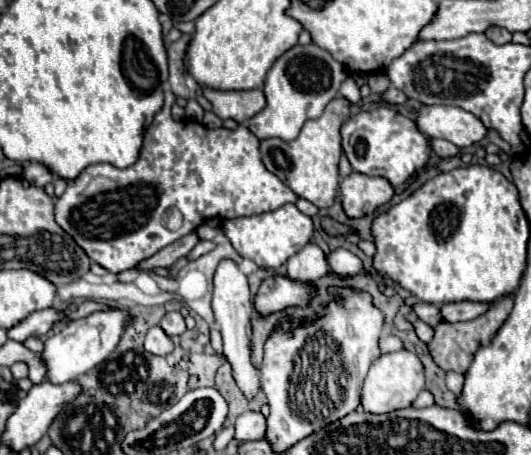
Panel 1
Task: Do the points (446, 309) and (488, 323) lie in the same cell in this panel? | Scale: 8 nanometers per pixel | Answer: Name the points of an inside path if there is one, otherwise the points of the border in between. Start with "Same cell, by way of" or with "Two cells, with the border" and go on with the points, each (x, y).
Two cells, with the border (443, 320), (447, 322), (474, 320), (485, 314), (487, 310), (490, 310), (492, 303)

